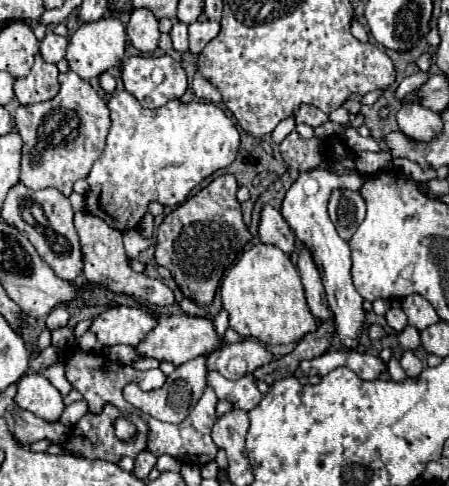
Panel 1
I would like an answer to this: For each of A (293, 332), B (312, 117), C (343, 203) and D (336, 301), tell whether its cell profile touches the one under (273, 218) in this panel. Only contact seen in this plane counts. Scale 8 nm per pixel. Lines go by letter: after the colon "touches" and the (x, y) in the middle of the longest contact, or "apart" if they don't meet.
A: touches (276, 247)
B: apart
C: apart
D: touches (289, 226)

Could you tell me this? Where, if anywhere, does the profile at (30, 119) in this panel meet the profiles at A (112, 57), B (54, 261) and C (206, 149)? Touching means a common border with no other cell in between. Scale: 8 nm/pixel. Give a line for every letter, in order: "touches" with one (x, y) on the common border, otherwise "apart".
A: touches (77, 74)
B: touches (43, 188)
C: touches (105, 140)

